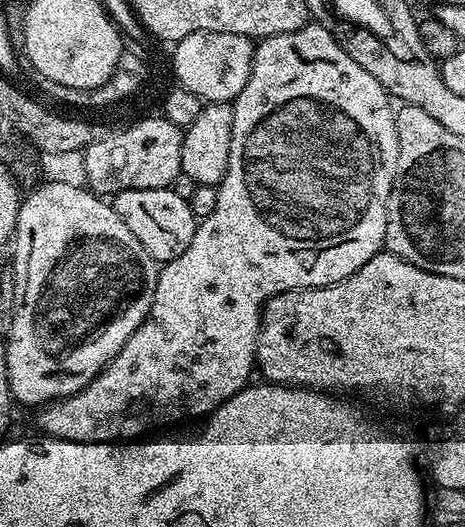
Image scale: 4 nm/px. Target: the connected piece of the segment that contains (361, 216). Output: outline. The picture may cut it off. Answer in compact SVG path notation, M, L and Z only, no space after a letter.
M307 23L299 31L267 37L256 42L247 85L243 87L243 91L239 91L239 95L231 104L231 155L227 159L227 171L221 184L217 186L215 211L200 218L191 243L187 243L187 251L160 266L155 295L151 299L151 311L147 319L143 319L135 335L131 335L131 339L123 343L123 351L119 351L119 355L111 359L111 363L90 385L69 397L42 404L36 410L37 425L41 428L38 430L44 436L67 439L75 443L124 443L144 438L145 429L153 429L156 425L173 425L176 421L187 420L188 417L208 418L209 414L227 403L227 399L231 399L239 390L250 384L252 377L249 376L255 373L257 335L262 327L261 314L272 297L292 289L314 289L339 283L347 279L347 275L359 271L359 267L363 267L367 259L382 252L387 231L387 203L399 159L399 139L394 102L377 82L375 75L367 75L367 71L363 71L363 67L359 67L359 63L355 63L355 59L351 59L347 51L343 51L341 44L328 29L316 23Z

